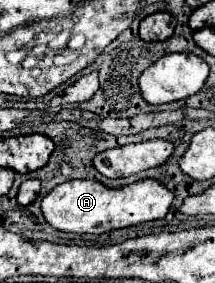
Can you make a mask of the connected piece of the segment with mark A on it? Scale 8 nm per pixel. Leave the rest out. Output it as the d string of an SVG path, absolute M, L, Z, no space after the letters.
M85 179L85 181L67 181L65 185L57 185L57 189L53 189L43 197L41 211L47 223L59 231L99 235L113 229L131 227L165 217L173 203L173 197L175 195L157 179L141 179L117 189L105 187L99 181Z

